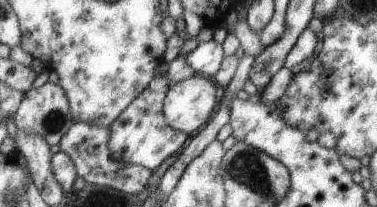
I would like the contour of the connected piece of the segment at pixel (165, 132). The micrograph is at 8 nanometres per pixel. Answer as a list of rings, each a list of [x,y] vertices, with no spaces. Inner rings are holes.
[[[154,76],[150,84],[147,84],[146,88],[138,93],[136,98],[114,118],[114,122],[108,126],[110,130],[108,148],[114,160],[154,170],[188,140],[189,134],[170,128],[164,118],[163,100],[170,87],[166,76]]]

